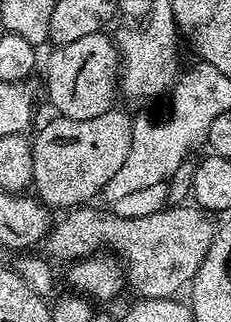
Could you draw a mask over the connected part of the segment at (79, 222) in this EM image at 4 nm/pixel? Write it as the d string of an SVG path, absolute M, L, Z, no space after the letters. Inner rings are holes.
M93 205L74 207L61 220L52 224L51 230L43 240L44 254L50 260L65 259L76 261L86 259L89 255L112 253L123 264L125 278L130 288L134 287L142 299L172 299L180 296L181 290L192 284L199 273L199 265L203 265L203 257L207 257L207 249L211 249L211 241L215 230L215 219L196 205L177 207L164 206L161 211L149 216L119 217L112 210L96 211Z

